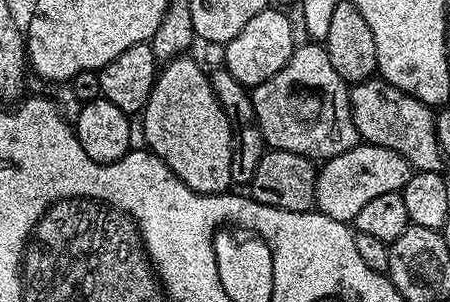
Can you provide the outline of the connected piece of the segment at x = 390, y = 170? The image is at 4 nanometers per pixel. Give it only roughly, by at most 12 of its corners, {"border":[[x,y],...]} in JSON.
{"border":[[358,142],[320,164],[316,210],[349,223],[411,174],[399,153]]}

